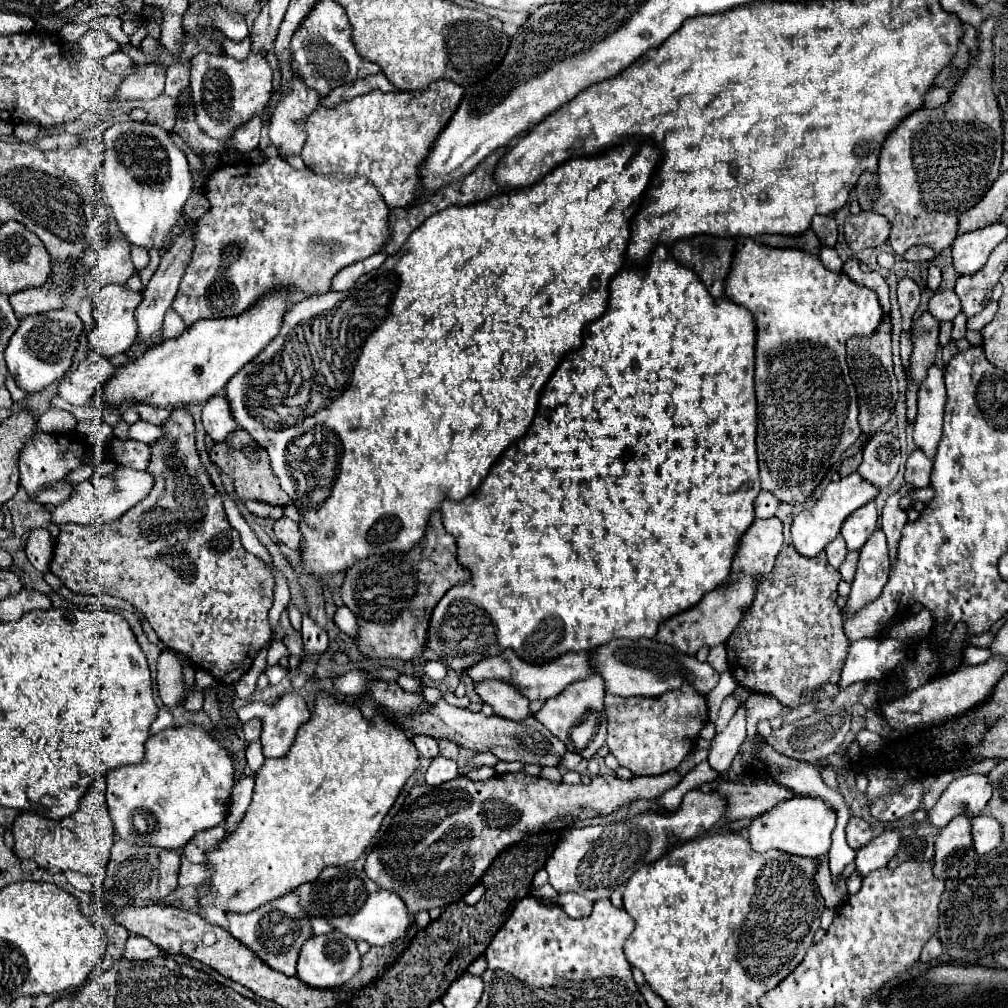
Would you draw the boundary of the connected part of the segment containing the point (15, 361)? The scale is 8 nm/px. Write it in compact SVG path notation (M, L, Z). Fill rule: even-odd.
M66 310L44 312L20 320L20 326L12 334L10 344L6 348L8 370L14 376L18 388L28 394L34 394L44 390L52 382L60 380L72 364L72 354L78 346L80 330L82 330L80 318L74 312L66 312Z

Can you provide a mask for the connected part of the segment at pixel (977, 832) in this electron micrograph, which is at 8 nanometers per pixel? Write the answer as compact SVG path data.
M978 816L972 820L972 840L978 856L988 854L1002 842L1002 826L990 816Z

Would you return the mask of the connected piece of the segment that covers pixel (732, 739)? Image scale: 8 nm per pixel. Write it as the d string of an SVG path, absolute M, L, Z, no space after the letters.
M740 706L736 710L736 714L732 716L728 728L722 734L718 734L710 746L710 750L716 750L716 754L718 754L718 764L724 764L724 768L726 768L728 762L732 762L732 758L728 758L728 756L732 756L734 744L736 744L736 752L738 752L738 742L744 742L744 738L746 738L746 710Z

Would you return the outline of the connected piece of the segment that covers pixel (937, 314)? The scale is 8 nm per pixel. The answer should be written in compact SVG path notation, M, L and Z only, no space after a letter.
M938 290L928 304L928 312L938 320L954 320L960 312L960 300L954 290Z

